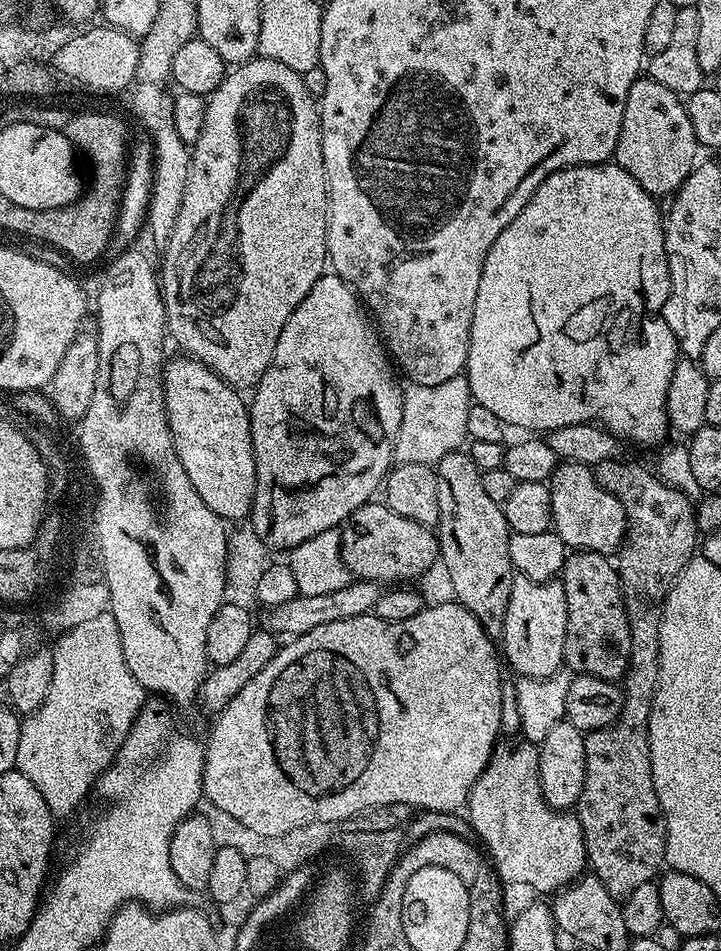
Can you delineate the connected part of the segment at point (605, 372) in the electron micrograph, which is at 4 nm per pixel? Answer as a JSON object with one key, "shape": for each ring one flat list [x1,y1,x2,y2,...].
{"shape":[[605,162,602,164,579,164,573,168,563,168,554,174,547,176,538,186,538,190,534,190,534,194,528,199,528,204,522,206,522,210,514,218,514,222,510,222,510,226,506,226,506,230,502,230,502,234,498,234,498,238,494,238,494,246,490,246,490,250,484,259,482,266,482,278,478,278,478,298,474,302,474,318,470,326,470,346,468,347,468,363,466,365,466,375,468,385,472,391,473,401,482,406,487,406,493,414,498,414,498,418,502,418,502,422,509,429,525,428,528,434,547,434,558,430,562,426,574,426,575,424,587,424,589,422,604,422,607,416,612,416,611,431,617,437,626,440,634,440,638,444,654,444,667,438,670,433,670,425,668,422,668,414,666,412,666,394,670,390,670,378,674,374,674,366,678,359,678,349,676,347,676,339,670,330,670,326,666,326,664,321,664,303,668,297,670,290,670,274,668,273,668,259,666,258,666,250,664,249,664,224,662,223,662,212,656,209,657,201,646,190,642,190,642,186,634,178,630,178,630,174,626,174,626,170,622,170,620,165,615,162]]}

